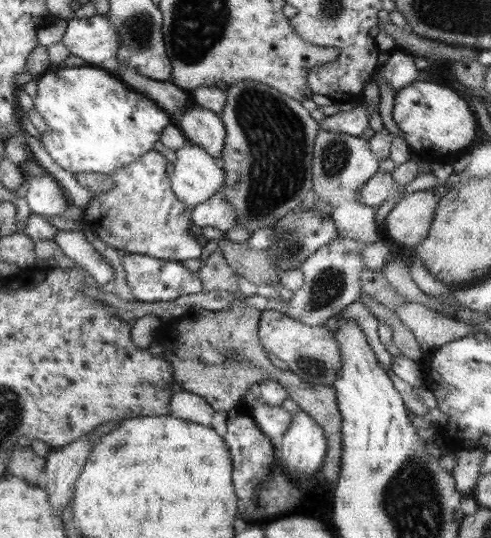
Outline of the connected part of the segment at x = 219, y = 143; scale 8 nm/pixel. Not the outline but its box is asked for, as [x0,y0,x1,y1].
[175,102,226,160]

